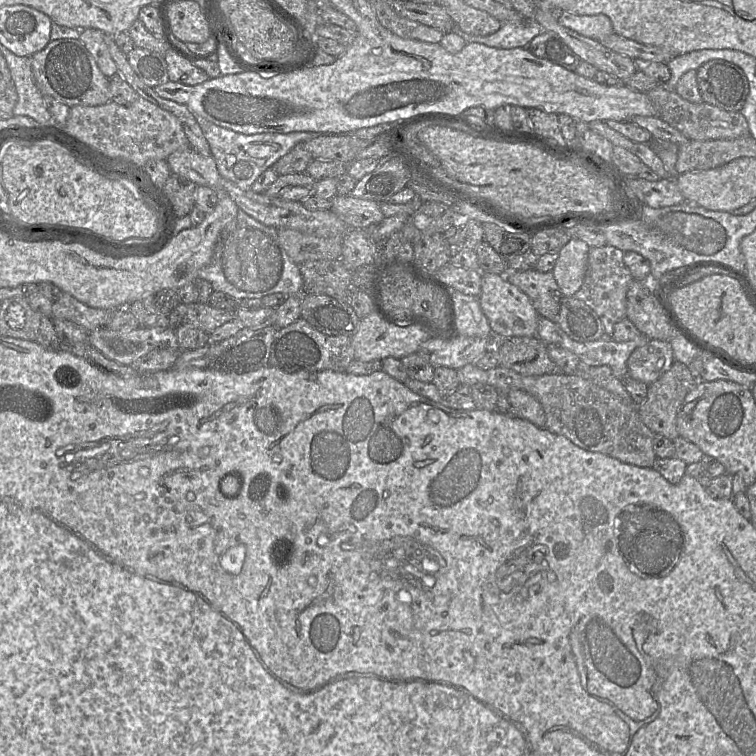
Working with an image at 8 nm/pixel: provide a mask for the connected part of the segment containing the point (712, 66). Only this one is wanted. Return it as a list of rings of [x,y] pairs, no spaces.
[[[724,60],[703,64],[697,70],[697,82],[703,102],[726,111],[739,112],[749,92],[743,71]]]

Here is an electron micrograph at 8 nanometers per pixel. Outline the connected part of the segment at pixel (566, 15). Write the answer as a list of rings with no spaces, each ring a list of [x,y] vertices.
[[[558,11],[558,23],[599,42],[614,33],[610,19],[604,14],[576,15],[567,11]]]

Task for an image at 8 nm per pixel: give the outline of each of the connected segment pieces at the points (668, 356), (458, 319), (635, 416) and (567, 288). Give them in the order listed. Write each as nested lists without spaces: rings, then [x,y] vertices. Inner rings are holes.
[[[649,340],[629,356],[627,376],[649,386],[667,372],[674,362],[670,342]]]
[[[449,288],[456,332],[459,335],[475,338],[492,338],[492,329],[483,313],[479,297],[466,295]]]
[[[467,364],[457,370],[460,385],[488,384],[497,390],[523,390],[535,397],[545,413],[544,428],[564,436],[578,447],[607,454],[622,462],[640,467],[652,467],[657,456],[653,449],[655,433],[641,420],[638,406],[593,383],[581,374],[563,373],[525,376],[497,366],[482,370]]]
[[[571,239],[558,252],[552,273],[564,296],[573,296],[581,288],[587,270],[589,249],[582,240]]]

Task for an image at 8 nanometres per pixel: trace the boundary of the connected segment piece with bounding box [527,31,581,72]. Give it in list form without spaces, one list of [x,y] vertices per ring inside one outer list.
[[[542,31],[527,46],[535,56],[575,72],[581,59],[553,32]]]

